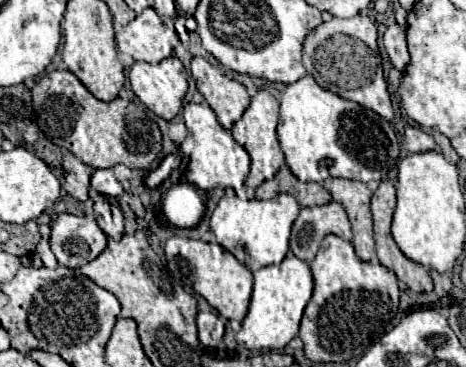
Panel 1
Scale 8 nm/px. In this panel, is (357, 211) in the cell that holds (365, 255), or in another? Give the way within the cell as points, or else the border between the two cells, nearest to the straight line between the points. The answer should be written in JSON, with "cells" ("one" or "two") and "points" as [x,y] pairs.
{"cells":"one","points":[[363,240]]}

